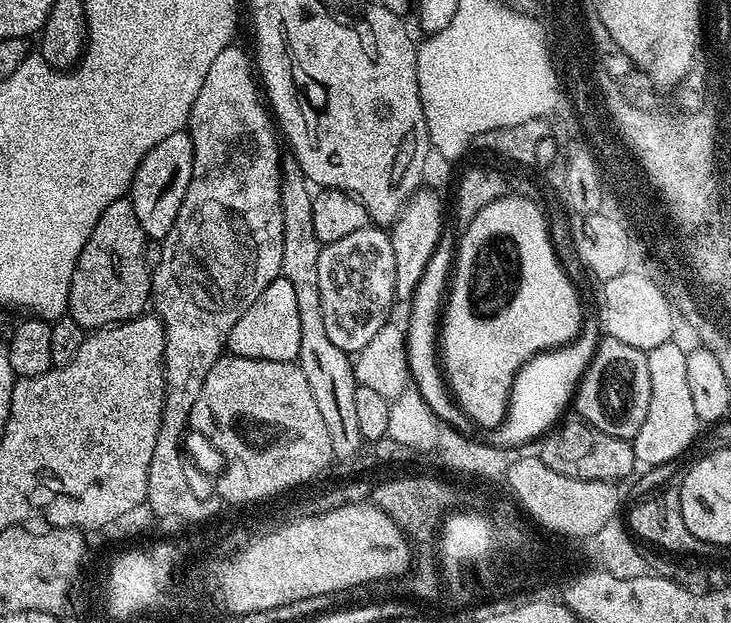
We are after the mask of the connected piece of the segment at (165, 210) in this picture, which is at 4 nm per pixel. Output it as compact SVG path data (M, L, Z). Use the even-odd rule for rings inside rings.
M187 131L162 138L162 142L142 158L132 179L130 199L134 214L138 214L138 226L142 226L147 239L163 241L170 234L170 226L174 226L174 218L178 218L178 210L182 210L182 198L186 198L193 170L194 146Z

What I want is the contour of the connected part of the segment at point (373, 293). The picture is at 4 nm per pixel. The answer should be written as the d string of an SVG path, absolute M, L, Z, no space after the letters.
M368 225L346 238L323 245L318 258L318 288L322 301L322 316L330 342L343 352L360 353L390 320L392 304L396 302L397 262L391 235L380 226Z

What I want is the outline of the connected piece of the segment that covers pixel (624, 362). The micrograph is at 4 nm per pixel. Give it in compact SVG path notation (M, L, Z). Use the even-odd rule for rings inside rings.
M605 335L597 343L596 351L592 353L591 360L580 377L580 383L574 393L574 408L578 411L579 419L586 420L598 430L611 436L617 436L626 441L631 441L633 436L642 430L642 422L646 422L646 410L650 410L650 366L648 353L626 346L626 342L618 342L618 338Z

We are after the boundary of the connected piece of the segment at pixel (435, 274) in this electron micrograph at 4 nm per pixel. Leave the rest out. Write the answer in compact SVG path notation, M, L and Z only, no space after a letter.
M446 228L440 236L439 244L435 248L430 262L427 263L426 270L423 272L423 276L419 280L409 303L410 316L406 318L406 346L411 381L419 395L430 406L432 413L443 425L466 434L473 429L474 425L453 398L441 365L438 363L438 325L442 303L446 294L446 281L456 252L456 234L453 234L452 230Z

